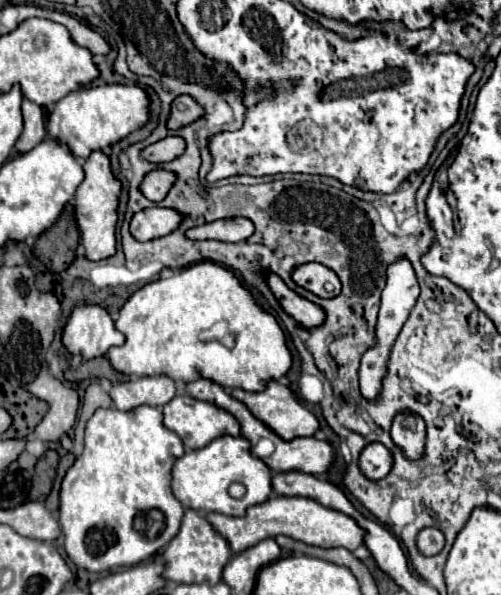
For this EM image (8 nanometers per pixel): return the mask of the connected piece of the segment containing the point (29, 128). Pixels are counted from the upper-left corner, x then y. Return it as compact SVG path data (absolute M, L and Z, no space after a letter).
M24 99L22 115L24 115L24 131L16 143L16 149L20 153L26 153L32 151L46 137L46 111L44 107Z

